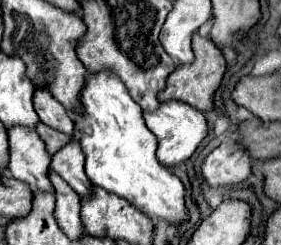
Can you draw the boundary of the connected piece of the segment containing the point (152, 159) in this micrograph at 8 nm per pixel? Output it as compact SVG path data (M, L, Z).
M110 69L88 75L78 99L82 103L82 113L68 111L68 115L74 121L74 129L82 133L78 141L86 157L84 169L88 179L94 185L126 199L150 219L182 223L186 219L184 185L172 171L158 163L158 141L144 123L142 107L130 97L118 75Z

